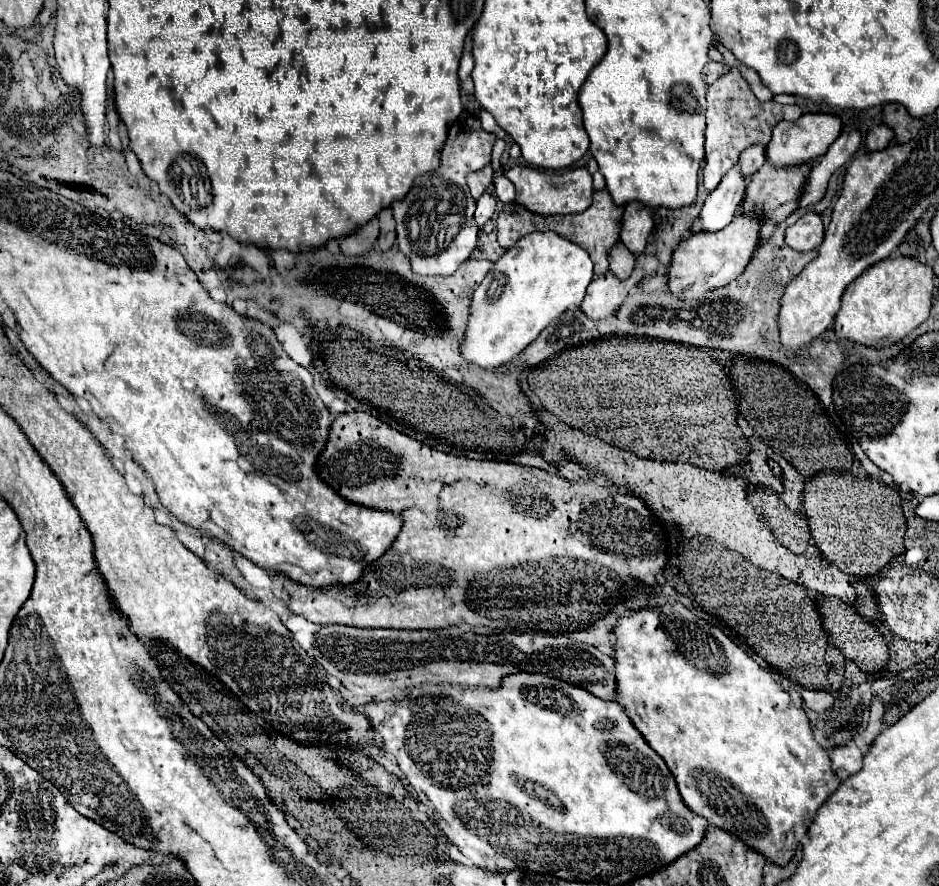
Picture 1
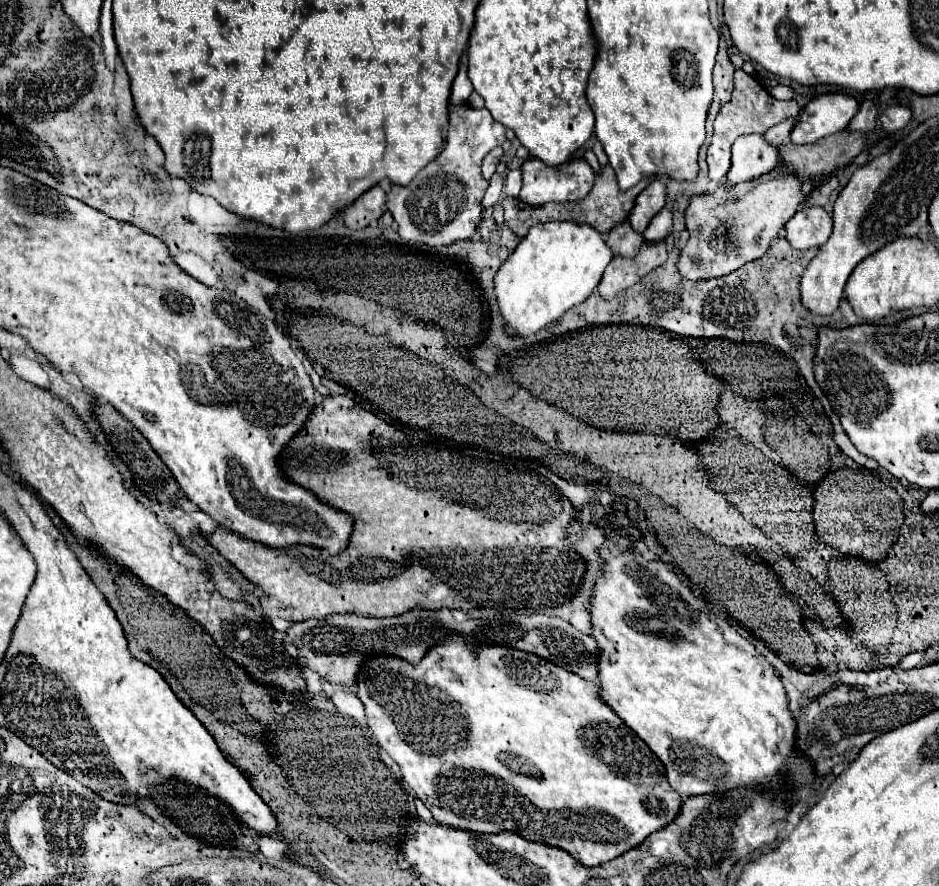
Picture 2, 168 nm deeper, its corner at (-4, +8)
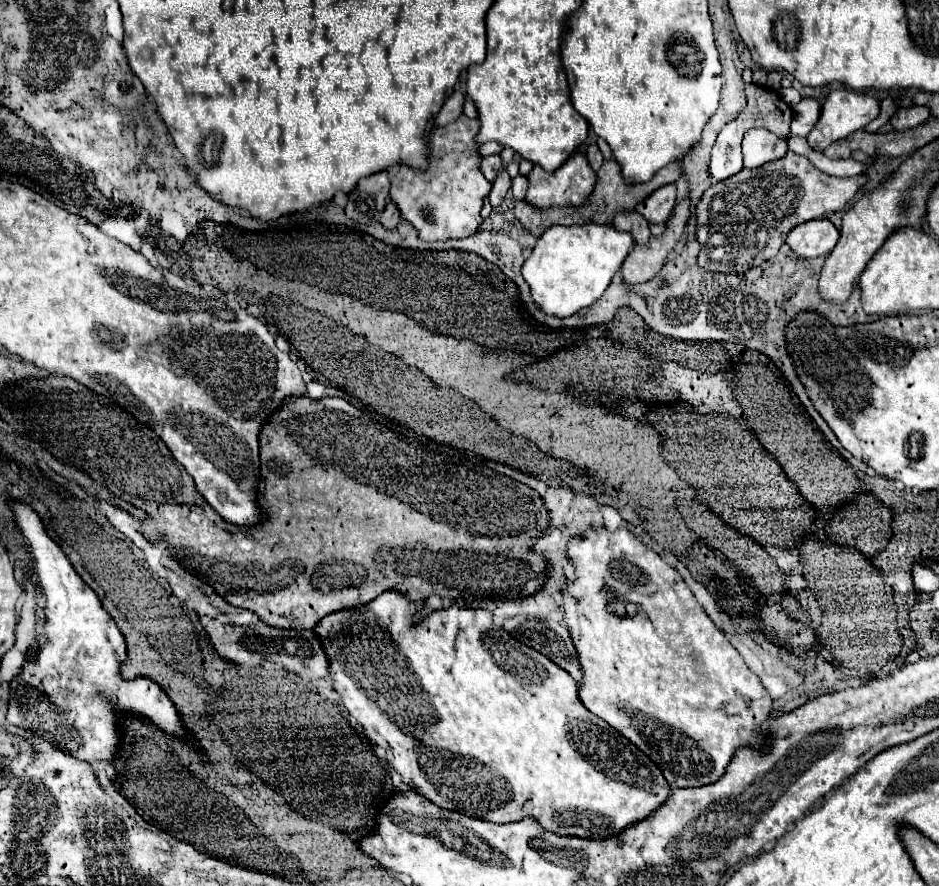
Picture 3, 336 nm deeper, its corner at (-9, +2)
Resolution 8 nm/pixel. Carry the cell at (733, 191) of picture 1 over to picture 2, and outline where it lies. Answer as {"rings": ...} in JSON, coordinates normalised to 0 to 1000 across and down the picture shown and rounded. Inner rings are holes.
{"rings":[[[789,152],[781,161],[781,179],[772,200],[772,209],[783,211],[785,207],[802,204],[827,188],[827,182],[827,168],[815,161],[813,152]]]}

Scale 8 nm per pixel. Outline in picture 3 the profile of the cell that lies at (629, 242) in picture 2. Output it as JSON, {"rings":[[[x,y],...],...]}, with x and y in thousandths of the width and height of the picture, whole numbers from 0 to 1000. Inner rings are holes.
{"rings":[[[660,238],[654,243],[652,254],[660,261],[669,261],[675,267],[677,277],[688,274],[688,270],[692,270],[692,258],[690,258],[690,249],[684,247],[684,243],[679,243],[677,238]]]}

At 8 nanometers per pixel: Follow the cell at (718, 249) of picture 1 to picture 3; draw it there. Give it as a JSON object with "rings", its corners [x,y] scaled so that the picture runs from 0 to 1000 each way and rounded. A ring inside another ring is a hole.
{"rings":[[[839,170],[833,179],[814,184],[807,191],[790,191],[788,195],[760,207],[741,234],[741,265],[748,277],[743,299],[752,306],[769,308],[790,308],[799,301],[807,301],[829,286],[837,265],[848,254],[899,236],[920,207],[920,198],[905,202],[884,200],[846,170]]]}

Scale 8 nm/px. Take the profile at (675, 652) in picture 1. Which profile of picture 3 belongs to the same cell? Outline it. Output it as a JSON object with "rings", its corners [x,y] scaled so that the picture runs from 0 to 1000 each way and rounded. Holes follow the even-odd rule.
{"rings":[[[660,595],[656,599],[645,599],[645,597],[628,599],[626,597],[624,606],[613,606],[613,608],[605,611],[603,629],[607,631],[609,640],[611,640],[611,653],[603,653],[603,658],[599,660],[601,678],[599,678],[596,687],[601,692],[601,703],[607,712],[609,726],[616,737],[618,755],[620,755],[620,769],[616,771],[616,787],[628,805],[643,812],[650,821],[654,821],[658,827],[662,827],[667,834],[671,834],[679,845],[684,845],[684,850],[688,850],[703,866],[707,879],[711,881],[711,886],[716,891],[756,886],[756,884],[765,881],[765,877],[769,877],[773,861],[777,861],[777,857],[786,843],[792,843],[792,841],[816,843],[818,834],[816,834],[816,827],[812,827],[812,825],[816,823],[816,814],[822,802],[820,784],[812,775],[809,766],[797,755],[797,751],[792,748],[788,737],[771,719],[771,714],[756,701],[756,696],[750,692],[748,683],[741,678],[741,674],[737,672],[737,667],[733,665],[733,660],[728,658],[728,653],[724,651],[724,647],[718,640],[714,640],[699,622],[688,617],[667,595]]]}

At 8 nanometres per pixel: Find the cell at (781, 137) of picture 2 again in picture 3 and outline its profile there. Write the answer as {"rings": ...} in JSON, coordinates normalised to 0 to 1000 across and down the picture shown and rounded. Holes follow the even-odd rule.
{"rings":[[[854,112],[850,119],[846,119],[841,152],[858,155],[871,139],[871,132],[873,132],[873,116],[869,112]]]}

